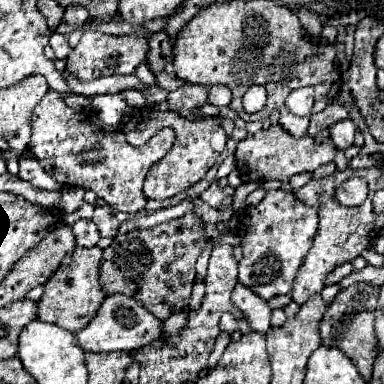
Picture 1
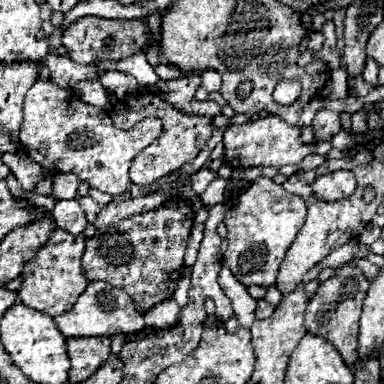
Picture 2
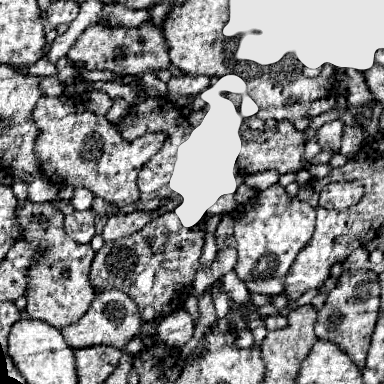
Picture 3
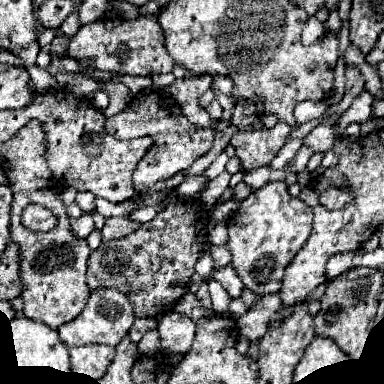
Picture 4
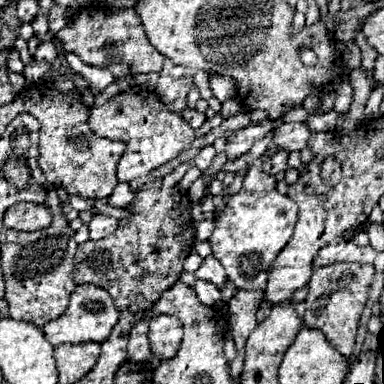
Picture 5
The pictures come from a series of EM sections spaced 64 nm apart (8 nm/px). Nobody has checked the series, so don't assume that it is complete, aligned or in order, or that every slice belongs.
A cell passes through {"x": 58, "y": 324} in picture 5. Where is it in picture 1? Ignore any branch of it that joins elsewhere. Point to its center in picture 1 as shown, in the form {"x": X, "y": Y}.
{"x": 121, "y": 324}

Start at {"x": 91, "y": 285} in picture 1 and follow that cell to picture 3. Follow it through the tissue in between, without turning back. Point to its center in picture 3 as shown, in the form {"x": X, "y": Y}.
{"x": 58, "y": 292}

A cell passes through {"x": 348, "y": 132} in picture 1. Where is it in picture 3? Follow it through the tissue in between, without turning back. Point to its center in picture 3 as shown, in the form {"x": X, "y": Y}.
{"x": 329, "y": 136}

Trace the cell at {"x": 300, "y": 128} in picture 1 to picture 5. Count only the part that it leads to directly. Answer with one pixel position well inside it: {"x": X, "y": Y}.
{"x": 237, "y": 26}

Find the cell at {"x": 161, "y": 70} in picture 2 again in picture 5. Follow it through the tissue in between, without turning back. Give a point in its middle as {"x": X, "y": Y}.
{"x": 173, "y": 90}

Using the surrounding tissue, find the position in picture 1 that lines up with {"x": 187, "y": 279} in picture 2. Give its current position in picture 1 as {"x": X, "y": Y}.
{"x": 199, "y": 290}

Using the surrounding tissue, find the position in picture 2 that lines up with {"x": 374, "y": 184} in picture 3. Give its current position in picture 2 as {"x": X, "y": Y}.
{"x": 363, "y": 176}

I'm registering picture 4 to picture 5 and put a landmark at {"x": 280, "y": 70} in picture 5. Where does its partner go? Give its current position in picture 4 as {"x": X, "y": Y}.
{"x": 294, "y": 74}

